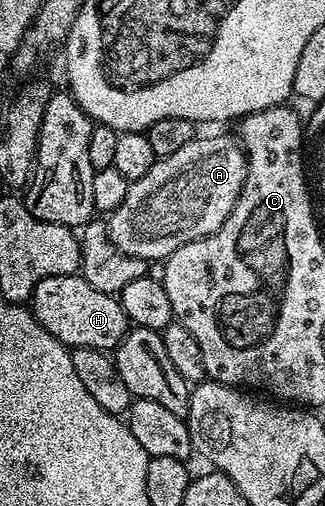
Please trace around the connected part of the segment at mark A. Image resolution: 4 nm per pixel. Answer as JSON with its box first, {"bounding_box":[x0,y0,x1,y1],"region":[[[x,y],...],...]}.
{"bounding_box":[106,134,248,260],"region":[[[212,134],[209,138],[194,137],[190,144],[174,152],[174,156],[157,158],[142,180],[129,182],[126,200],[122,200],[122,204],[118,204],[118,208],[114,208],[106,218],[110,240],[118,250],[130,256],[145,260],[169,258],[174,251],[182,248],[182,244],[190,244],[190,240],[205,238],[222,228],[242,192],[247,175],[248,157],[235,137],[227,138],[224,134]]]}

